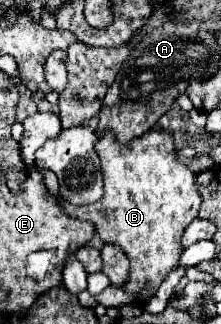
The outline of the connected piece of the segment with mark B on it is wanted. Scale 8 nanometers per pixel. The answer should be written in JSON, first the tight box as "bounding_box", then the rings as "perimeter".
{"bounding_box":[34,131,202,305],"perimeter":[[[146,131],[126,147],[118,145],[110,133],[104,133],[102,139],[98,139],[98,157],[102,163],[104,195],[100,201],[88,205],[70,205],[58,191],[56,175],[36,165],[34,169],[42,175],[44,185],[64,213],[94,223],[104,243],[116,243],[124,249],[130,259],[130,275],[122,289],[136,295],[138,305],[146,305],[170,269],[180,263],[182,233],[198,217],[202,199],[194,183],[196,177],[184,163],[176,161],[174,139],[164,131]]]}

